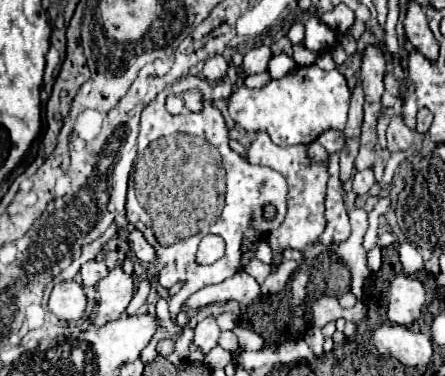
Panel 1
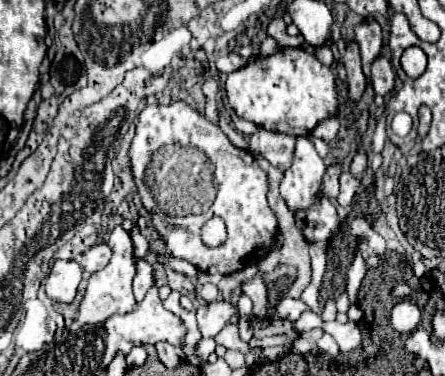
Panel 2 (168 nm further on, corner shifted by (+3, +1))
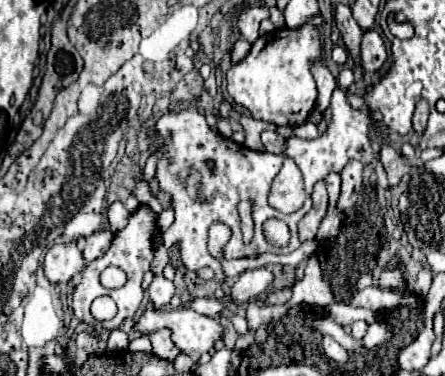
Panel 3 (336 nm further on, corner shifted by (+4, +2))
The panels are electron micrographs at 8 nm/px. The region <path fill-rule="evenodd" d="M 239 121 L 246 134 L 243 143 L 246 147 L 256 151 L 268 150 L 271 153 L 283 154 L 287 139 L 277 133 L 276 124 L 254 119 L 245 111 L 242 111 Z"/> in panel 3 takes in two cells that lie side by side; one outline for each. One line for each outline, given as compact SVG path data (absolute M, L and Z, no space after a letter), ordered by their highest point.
M242 111L240 115L239 125L243 127L245 132L244 145L252 150L260 151L263 150L263 143L261 142L261 133L264 130L276 130L276 124L270 123L268 121L261 121L259 119L254 119L247 112Z
M264 130L261 133L261 142L263 143L263 150L275 154L283 154L284 145L287 139L277 133L276 130Z

